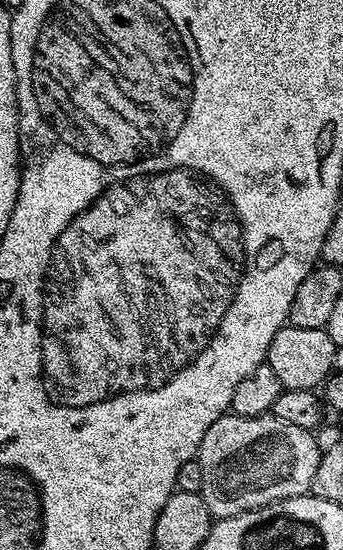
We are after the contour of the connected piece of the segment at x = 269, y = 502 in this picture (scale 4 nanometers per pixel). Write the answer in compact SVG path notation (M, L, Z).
M228 414L217 418L217 422L205 430L197 457L202 475L200 493L215 518L278 506L289 498L311 492L320 455L316 437L301 430L301 426L289 426L289 422L281 422L281 418L270 414Z

